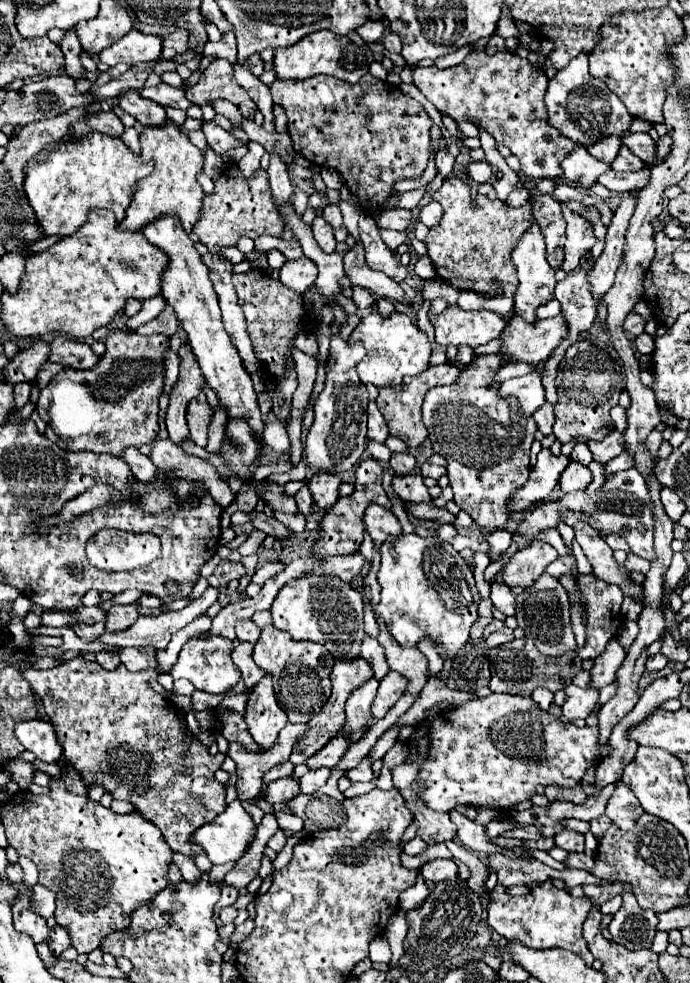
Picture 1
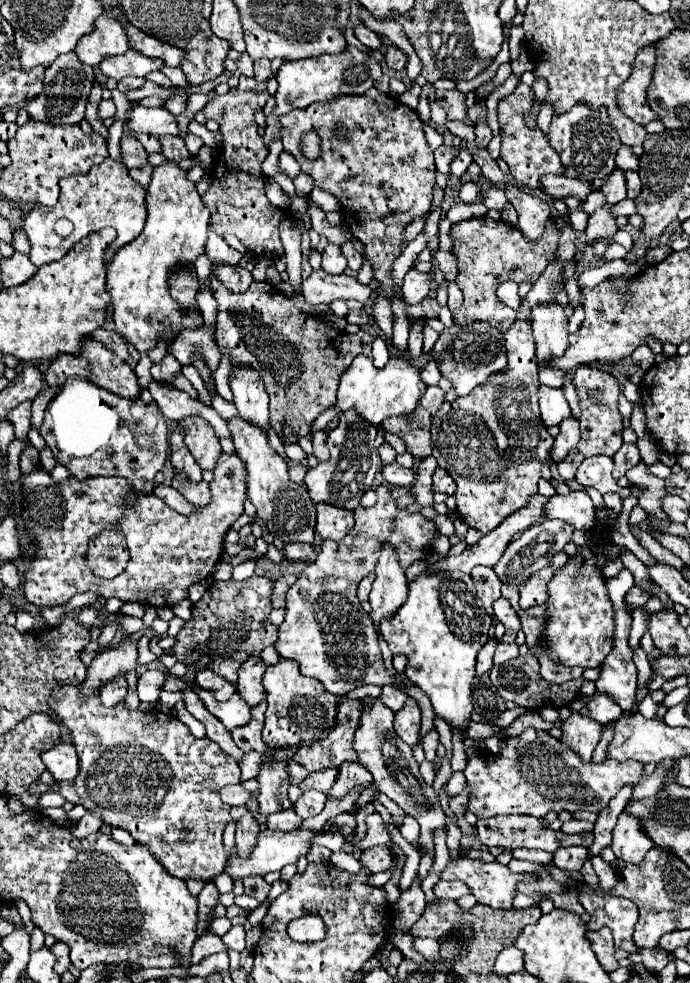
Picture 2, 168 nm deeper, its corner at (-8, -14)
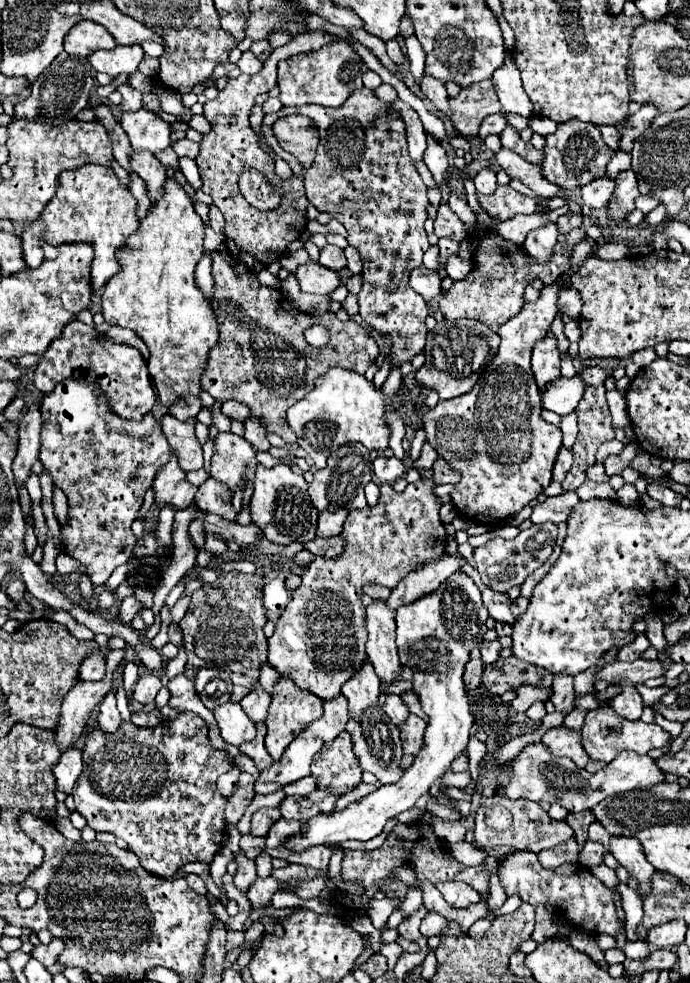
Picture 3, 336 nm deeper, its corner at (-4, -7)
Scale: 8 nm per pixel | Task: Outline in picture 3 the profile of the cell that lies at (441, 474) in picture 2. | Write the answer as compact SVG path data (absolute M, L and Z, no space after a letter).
M439 457L435 463L433 463L433 479L437 481L437 483L459 483L459 479L461 479L461 473L457 471L457 469L451 469L451 465L443 459L443 457Z

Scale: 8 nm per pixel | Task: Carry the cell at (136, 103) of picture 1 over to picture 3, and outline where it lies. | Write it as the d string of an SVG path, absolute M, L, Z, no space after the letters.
M181 139L181 141L177 141L177 143L173 145L173 149L175 149L175 153L177 153L179 157L181 157L181 155L187 155L187 157L195 159L197 153L199 153L199 143L189 141L189 139Z

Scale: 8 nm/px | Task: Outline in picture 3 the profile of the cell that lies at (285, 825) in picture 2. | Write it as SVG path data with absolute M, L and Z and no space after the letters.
M279 819L279 821L271 827L271 833L267 835L265 845L267 845L269 849L279 849L279 847L285 845L287 837L293 837L295 833L299 833L299 829L301 829L301 823L299 823L299 821L283 821L283 819Z

